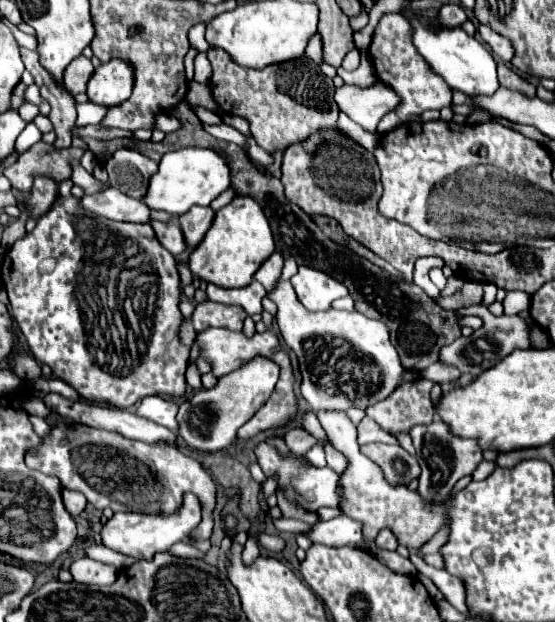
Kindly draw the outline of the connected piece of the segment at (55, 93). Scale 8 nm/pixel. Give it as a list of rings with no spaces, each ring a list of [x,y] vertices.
[[[21,47],[20,54],[26,70],[34,76],[34,84],[40,88],[40,96],[52,106],[48,118],[50,118],[54,132],[58,136],[54,146],[58,146],[58,148],[70,146],[72,128],[74,128],[74,122],[76,122],[76,110],[74,110],[76,102],[74,102],[74,98],[70,96],[70,92],[64,86],[56,84],[54,78],[40,66],[36,52]]]

